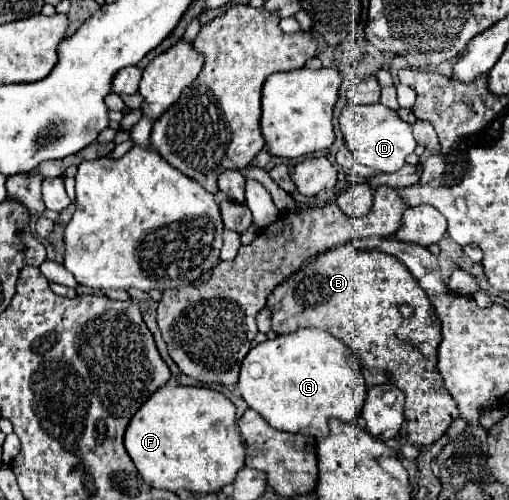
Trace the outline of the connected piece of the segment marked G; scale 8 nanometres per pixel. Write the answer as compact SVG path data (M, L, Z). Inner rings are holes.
M297 328L249 350L239 374L241 398L273 428L285 432L327 436L329 418L351 422L363 408L367 388L349 348L325 330Z

